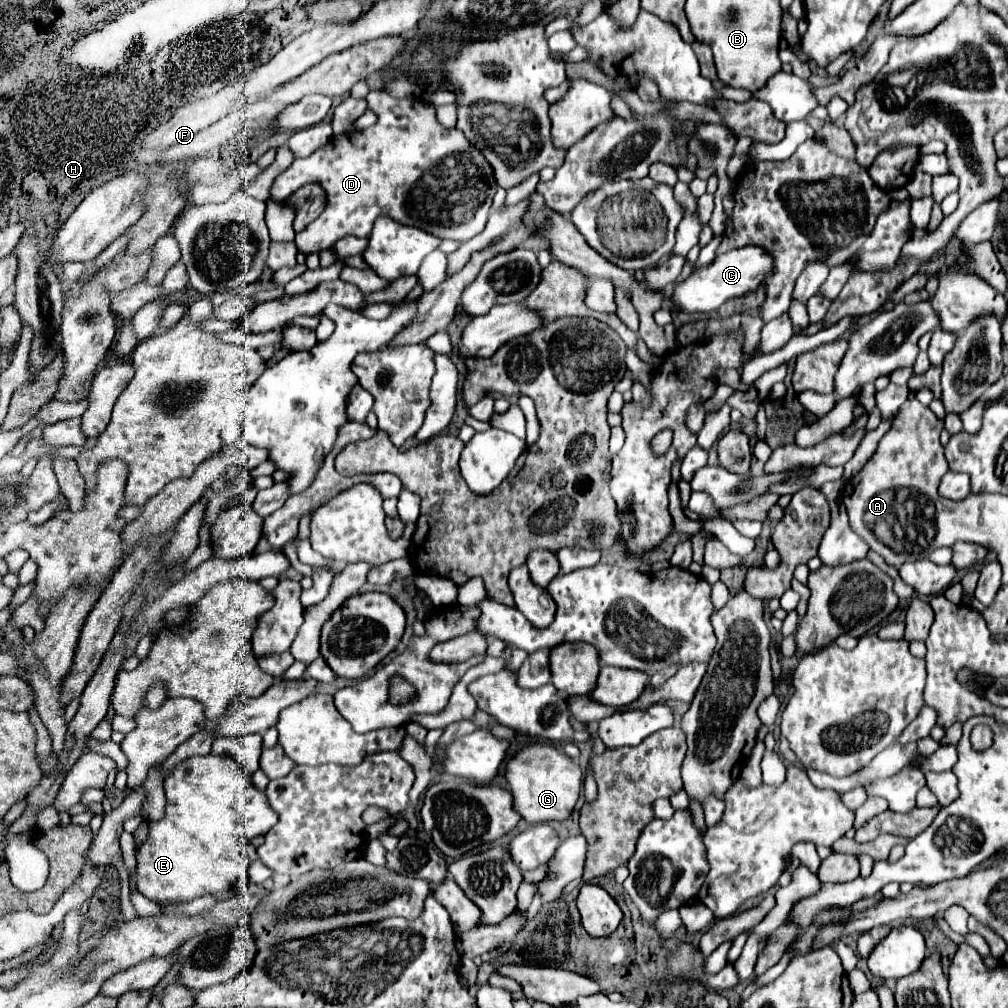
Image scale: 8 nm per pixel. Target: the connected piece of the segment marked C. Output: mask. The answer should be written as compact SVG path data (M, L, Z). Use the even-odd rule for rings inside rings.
M747 245L743 249L735 249L725 255L719 255L705 269L693 271L687 281L675 285L671 299L679 311L711 313L729 299L737 299L751 291L757 291L761 285L765 285L765 281L771 273L773 273L773 265L771 265L771 257L767 257L767 251L759 249L757 245Z

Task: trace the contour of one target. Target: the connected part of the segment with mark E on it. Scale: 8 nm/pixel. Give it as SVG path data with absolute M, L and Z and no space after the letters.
M227 755L181 761L165 779L165 797L165 817L149 821L147 839L137 855L137 889L143 887L145 897L161 905L233 887L252 863L243 847L252 845L253 837L265 835L277 823L265 793L257 791L235 759Z

